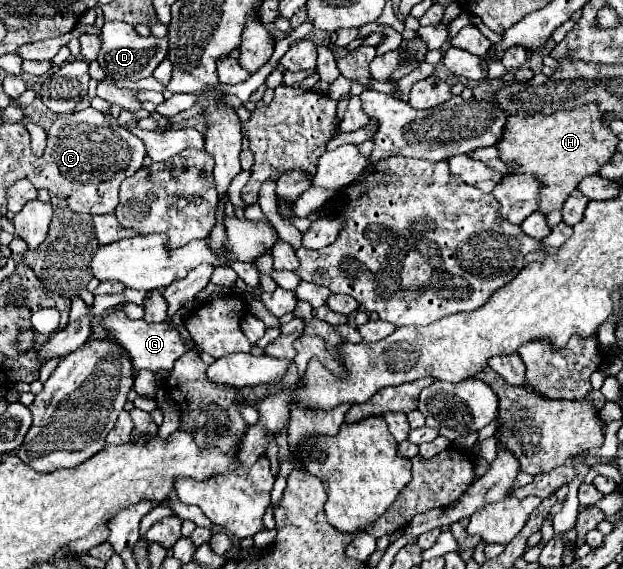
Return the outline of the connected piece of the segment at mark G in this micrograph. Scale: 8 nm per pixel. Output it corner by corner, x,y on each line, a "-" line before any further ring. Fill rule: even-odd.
122,310
108,314
106,318
102,316
94,316
92,320
92,332
98,336
112,336
120,342
120,346
124,346
124,350
130,352
132,364
136,370
172,370
174,362
190,352
190,350
198,350
198,344
194,340
184,340
182,334
176,330
176,326
162,322
162,324
148,324
144,320
130,320

